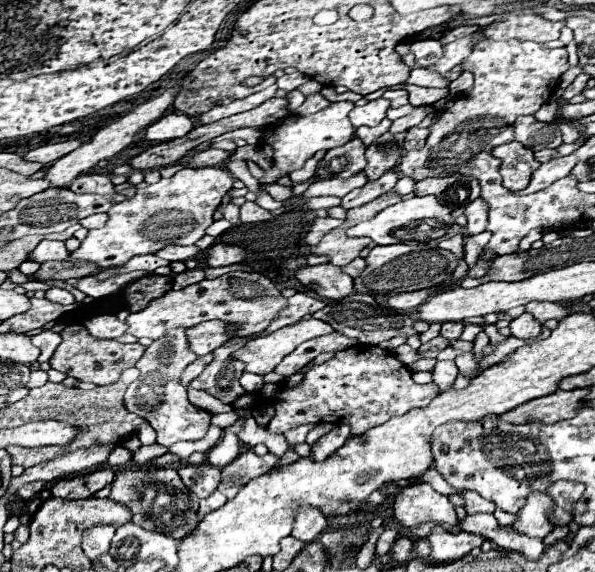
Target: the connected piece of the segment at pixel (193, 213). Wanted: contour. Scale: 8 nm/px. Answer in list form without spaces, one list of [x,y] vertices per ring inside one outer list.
[[[184,167],[170,179],[140,187],[134,197],[124,199],[108,209],[108,221],[100,229],[92,229],[82,245],[70,255],[72,261],[94,261],[100,267],[124,265],[136,255],[156,253],[164,245],[194,245],[204,237],[212,215],[222,203],[226,191],[232,189],[234,177],[222,167]]]

